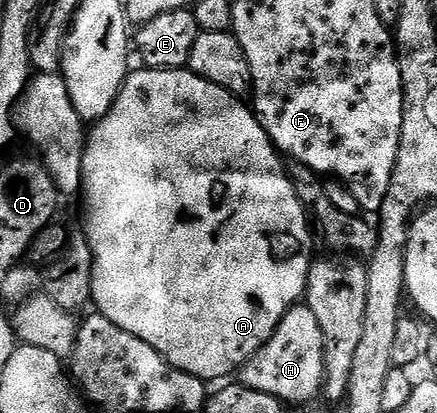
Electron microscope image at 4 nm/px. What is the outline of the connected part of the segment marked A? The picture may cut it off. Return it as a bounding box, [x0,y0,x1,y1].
[81,67,315,383]

